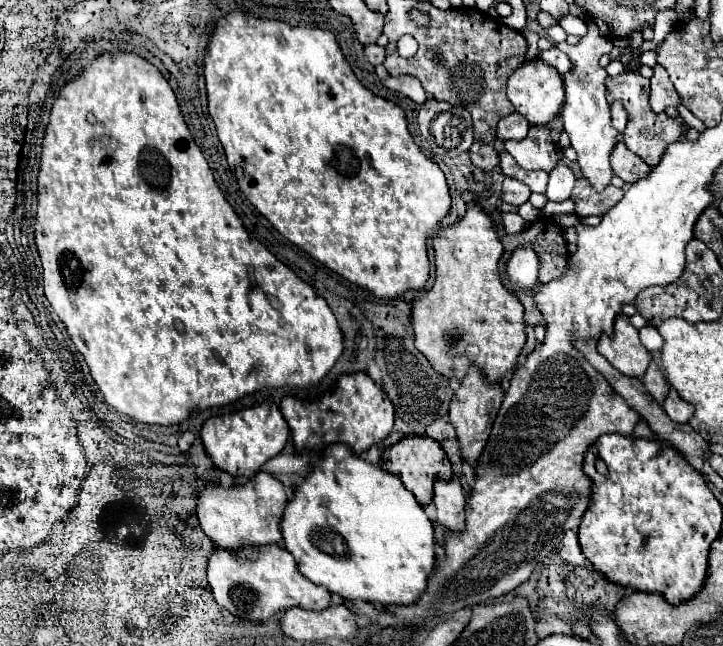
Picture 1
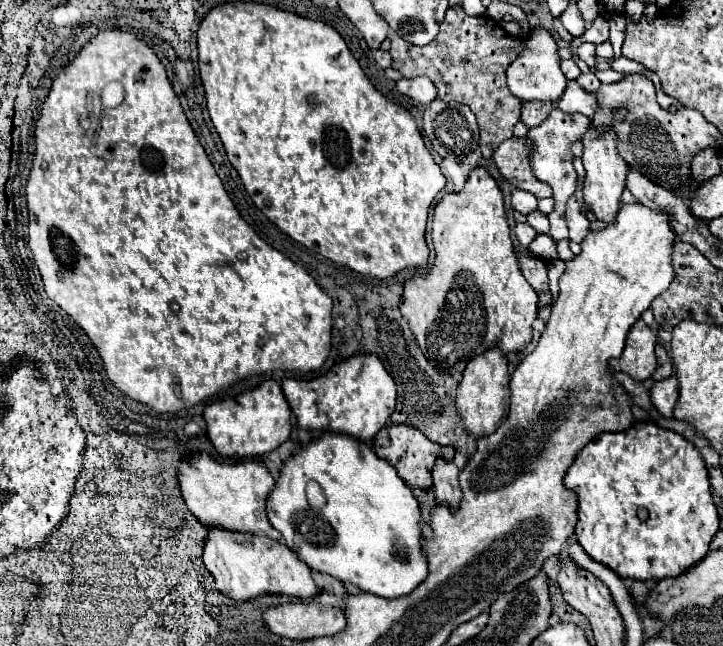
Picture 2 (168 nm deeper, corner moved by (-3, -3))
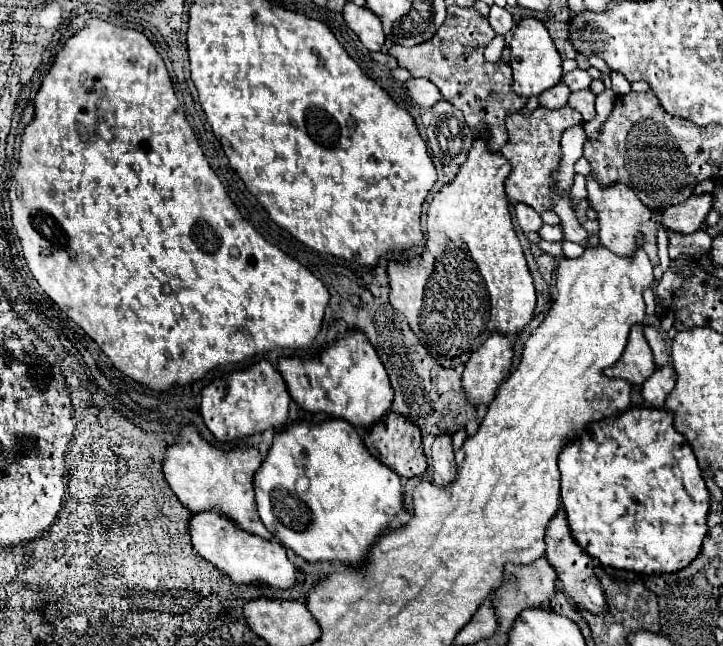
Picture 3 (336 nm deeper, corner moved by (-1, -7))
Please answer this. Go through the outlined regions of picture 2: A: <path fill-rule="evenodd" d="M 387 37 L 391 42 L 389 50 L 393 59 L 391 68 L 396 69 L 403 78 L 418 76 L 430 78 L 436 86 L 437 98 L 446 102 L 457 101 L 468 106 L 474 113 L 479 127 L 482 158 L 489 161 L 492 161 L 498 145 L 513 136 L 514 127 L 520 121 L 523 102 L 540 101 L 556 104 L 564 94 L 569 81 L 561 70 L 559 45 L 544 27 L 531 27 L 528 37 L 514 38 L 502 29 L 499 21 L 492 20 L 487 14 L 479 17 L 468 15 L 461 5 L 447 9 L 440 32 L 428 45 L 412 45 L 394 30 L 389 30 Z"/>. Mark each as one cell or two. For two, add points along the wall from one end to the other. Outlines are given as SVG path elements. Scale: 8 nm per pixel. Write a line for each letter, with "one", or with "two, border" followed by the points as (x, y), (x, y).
A: two, border (525, 38), (521, 51), (505, 71), (508, 89), (523, 101)

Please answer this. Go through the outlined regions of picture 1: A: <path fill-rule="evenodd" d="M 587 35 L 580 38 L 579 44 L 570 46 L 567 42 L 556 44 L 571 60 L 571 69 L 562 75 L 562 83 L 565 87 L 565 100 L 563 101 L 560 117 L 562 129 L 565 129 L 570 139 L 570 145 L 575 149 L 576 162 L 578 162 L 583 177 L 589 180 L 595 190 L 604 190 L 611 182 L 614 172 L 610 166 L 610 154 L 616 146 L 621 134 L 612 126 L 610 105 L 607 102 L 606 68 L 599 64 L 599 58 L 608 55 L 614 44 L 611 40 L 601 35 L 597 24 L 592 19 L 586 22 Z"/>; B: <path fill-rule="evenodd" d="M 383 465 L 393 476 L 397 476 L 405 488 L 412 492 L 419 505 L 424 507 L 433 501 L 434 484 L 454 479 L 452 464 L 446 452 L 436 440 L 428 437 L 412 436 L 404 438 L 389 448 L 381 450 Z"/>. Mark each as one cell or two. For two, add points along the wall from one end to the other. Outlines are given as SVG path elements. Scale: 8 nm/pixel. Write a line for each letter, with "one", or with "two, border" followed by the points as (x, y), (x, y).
A: one
B: one

